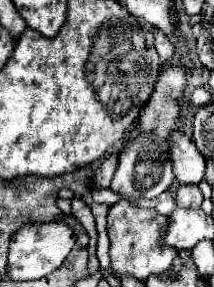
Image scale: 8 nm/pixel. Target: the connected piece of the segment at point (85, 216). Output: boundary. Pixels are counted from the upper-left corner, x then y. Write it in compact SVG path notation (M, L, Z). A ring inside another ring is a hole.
M78 198L72 199L72 213L74 217L82 224L89 235L88 246L96 246L98 233L91 209L82 200Z

